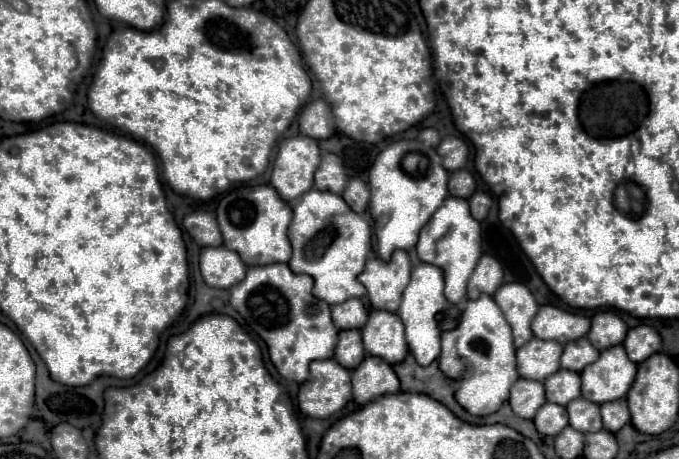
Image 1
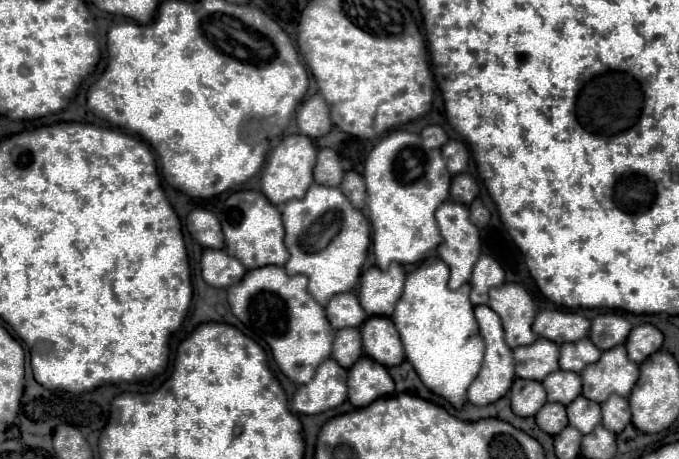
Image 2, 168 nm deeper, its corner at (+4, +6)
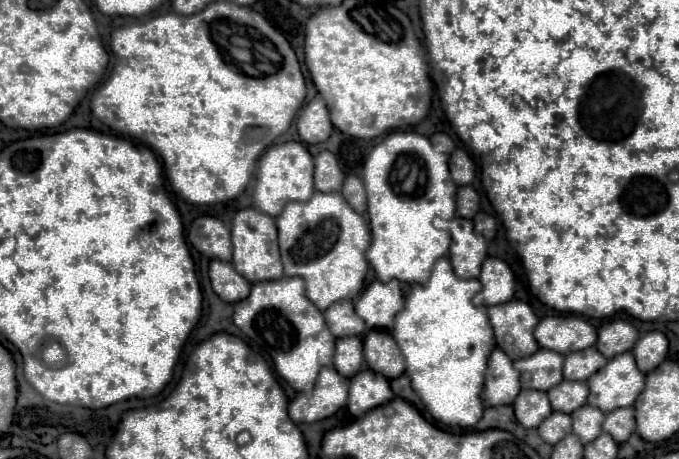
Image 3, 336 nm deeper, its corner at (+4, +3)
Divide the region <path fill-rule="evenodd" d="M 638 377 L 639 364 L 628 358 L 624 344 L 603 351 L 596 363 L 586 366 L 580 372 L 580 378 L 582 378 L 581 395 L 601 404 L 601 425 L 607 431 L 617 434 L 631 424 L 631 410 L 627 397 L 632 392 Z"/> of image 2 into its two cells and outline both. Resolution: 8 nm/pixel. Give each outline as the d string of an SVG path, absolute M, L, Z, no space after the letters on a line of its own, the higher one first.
M618 345L603 351L596 363L580 372L581 395L602 403L610 395L628 397L639 377L639 364L628 358L626 347Z
M610 395L609 399L601 403L601 425L607 431L620 433L631 424L631 410L627 397Z

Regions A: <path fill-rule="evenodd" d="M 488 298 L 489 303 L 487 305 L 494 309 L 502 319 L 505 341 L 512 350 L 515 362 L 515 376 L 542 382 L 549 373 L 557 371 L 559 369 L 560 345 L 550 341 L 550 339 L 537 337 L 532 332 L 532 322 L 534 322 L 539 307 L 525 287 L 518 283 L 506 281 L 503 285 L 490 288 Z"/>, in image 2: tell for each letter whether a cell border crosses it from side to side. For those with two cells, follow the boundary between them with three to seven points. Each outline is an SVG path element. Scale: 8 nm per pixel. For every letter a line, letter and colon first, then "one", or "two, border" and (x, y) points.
A: two, border (537, 337), (529, 344), (516, 346), (512, 350)

